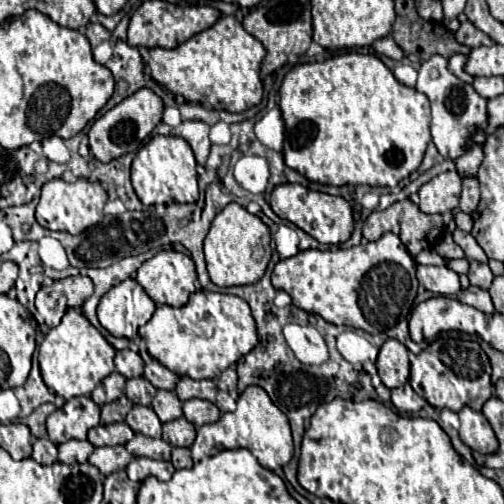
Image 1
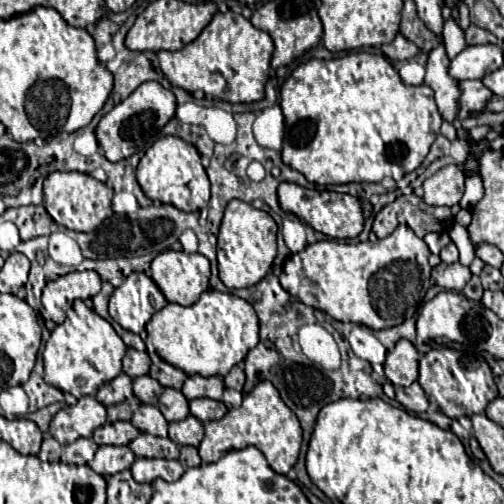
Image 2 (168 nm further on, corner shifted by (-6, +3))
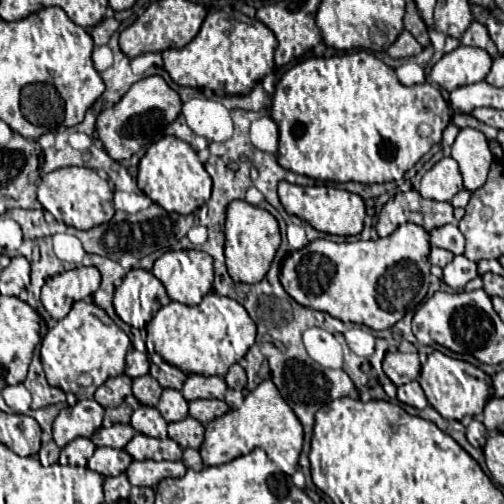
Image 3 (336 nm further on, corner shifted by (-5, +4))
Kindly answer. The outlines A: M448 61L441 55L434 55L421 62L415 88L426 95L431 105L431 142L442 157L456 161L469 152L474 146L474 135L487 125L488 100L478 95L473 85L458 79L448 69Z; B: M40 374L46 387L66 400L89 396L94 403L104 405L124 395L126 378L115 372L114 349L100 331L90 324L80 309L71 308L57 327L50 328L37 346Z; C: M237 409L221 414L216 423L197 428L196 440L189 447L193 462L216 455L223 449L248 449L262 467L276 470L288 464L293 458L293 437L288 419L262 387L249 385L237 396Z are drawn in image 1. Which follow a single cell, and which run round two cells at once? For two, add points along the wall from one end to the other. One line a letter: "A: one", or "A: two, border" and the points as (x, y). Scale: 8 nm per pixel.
A: one
B: two, border (115, 372), (110, 372), (91, 391), (90, 395)
C: one

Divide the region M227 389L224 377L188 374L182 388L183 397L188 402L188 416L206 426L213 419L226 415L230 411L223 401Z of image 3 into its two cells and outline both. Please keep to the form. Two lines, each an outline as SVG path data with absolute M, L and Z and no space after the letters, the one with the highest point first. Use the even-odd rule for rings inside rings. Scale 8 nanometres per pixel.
M190 373L183 384L182 394L187 402L195 401L195 399L223 400L227 389L224 377L206 377L198 373Z
M195 399L195 401L188 402L188 411L188 416L206 426L213 419L226 415L230 408L225 401L220 399Z

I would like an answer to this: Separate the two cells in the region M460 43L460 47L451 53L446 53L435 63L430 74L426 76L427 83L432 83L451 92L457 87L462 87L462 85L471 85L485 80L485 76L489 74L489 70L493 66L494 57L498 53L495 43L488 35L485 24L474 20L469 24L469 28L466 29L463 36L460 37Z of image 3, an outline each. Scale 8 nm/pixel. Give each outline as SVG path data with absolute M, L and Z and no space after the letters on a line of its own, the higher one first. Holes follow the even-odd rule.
M474 20L469 24L469 28L460 37L460 43L466 46L480 47L480 49L487 51L491 57L495 57L498 53L495 43L488 35L487 27L479 21Z
M461 44L435 63L430 74L426 76L426 82L451 92L462 85L484 81L493 61L494 57L484 49Z

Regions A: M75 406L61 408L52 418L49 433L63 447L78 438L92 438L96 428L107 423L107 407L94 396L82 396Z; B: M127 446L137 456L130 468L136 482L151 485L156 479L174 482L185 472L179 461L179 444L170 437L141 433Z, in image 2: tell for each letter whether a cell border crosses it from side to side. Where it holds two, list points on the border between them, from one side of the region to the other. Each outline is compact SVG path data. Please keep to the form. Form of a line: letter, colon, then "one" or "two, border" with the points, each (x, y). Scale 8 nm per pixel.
A: one
B: two, border (137, 457), (158, 458), (178, 459)

